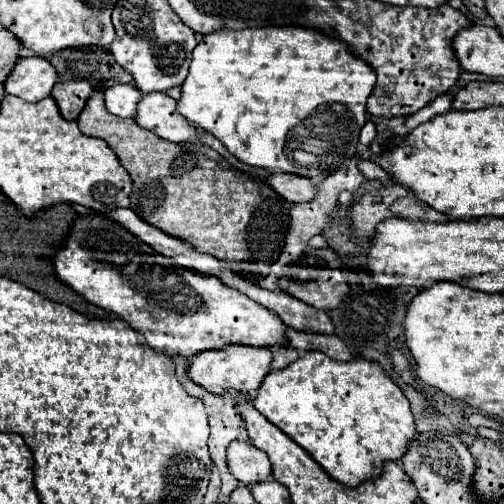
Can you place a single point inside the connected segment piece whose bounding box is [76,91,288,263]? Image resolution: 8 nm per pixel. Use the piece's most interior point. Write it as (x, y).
(189, 192)

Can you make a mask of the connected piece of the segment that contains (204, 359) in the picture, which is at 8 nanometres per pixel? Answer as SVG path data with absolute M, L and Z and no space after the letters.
M228 345L228 349L222 351L204 351L188 361L186 375L202 389L222 395L228 391L240 391L240 393L252 393L262 385L262 379L270 371L272 351L270 349L252 349L246 345Z

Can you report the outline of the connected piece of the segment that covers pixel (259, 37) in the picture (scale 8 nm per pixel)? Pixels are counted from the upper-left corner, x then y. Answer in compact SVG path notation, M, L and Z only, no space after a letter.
M262 27L262 29L244 29L244 31L216 31L206 35L194 49L190 73L186 81L182 83L182 97L178 101L178 113L186 117L196 127L212 133L216 139L224 143L224 147L242 163L252 167L262 167L270 171L282 171L282 173L294 173L300 177L318 177L324 173L334 173L344 165L344 161L356 155L356 141L360 135L360 129L366 123L366 99L376 83L376 73L372 73L370 65L364 65L358 57L352 57L344 49L342 41L332 41L324 33L316 33L310 29L294 29L294 27Z

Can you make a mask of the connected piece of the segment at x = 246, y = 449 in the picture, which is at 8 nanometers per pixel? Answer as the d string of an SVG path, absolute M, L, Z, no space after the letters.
M232 441L228 447L226 463L230 473L244 485L254 485L272 479L268 455L258 447L254 447L252 443Z

